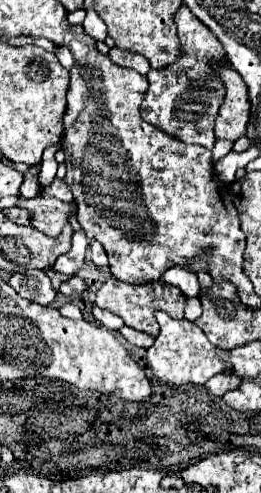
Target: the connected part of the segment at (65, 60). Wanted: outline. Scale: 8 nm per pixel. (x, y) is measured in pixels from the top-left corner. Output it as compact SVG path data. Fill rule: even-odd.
M58 46L56 57L58 61L60 61L60 63L66 67L66 69L72 69L76 62L72 53L64 46Z

